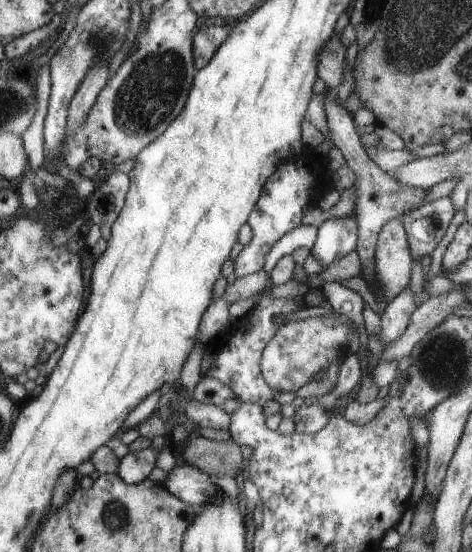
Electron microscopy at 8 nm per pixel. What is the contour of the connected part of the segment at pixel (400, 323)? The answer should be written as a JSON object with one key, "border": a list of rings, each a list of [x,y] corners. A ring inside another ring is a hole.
{"border":[[[409,286],[387,302],[382,315],[379,317],[380,332],[378,340],[380,340],[382,346],[397,339],[405,332],[405,328],[409,325],[410,315],[416,307]]]}

